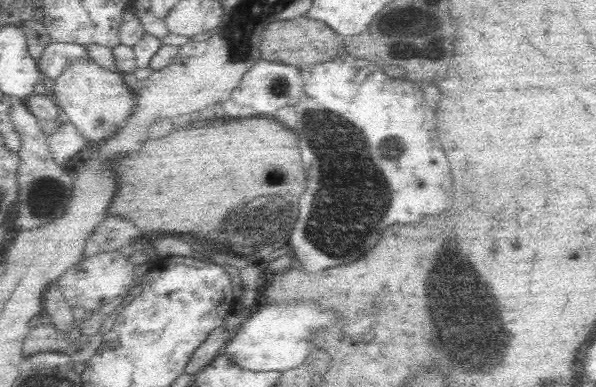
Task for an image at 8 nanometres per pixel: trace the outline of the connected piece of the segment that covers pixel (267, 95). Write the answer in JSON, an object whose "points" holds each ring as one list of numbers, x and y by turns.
{"points":[[260,59,248,72,244,74,238,83,238,88,232,92,232,96,222,104,226,116,232,118,250,118,250,116,274,116,278,108,282,106,295,106,304,94,305,75,296,65,280,64,276,61]]}

